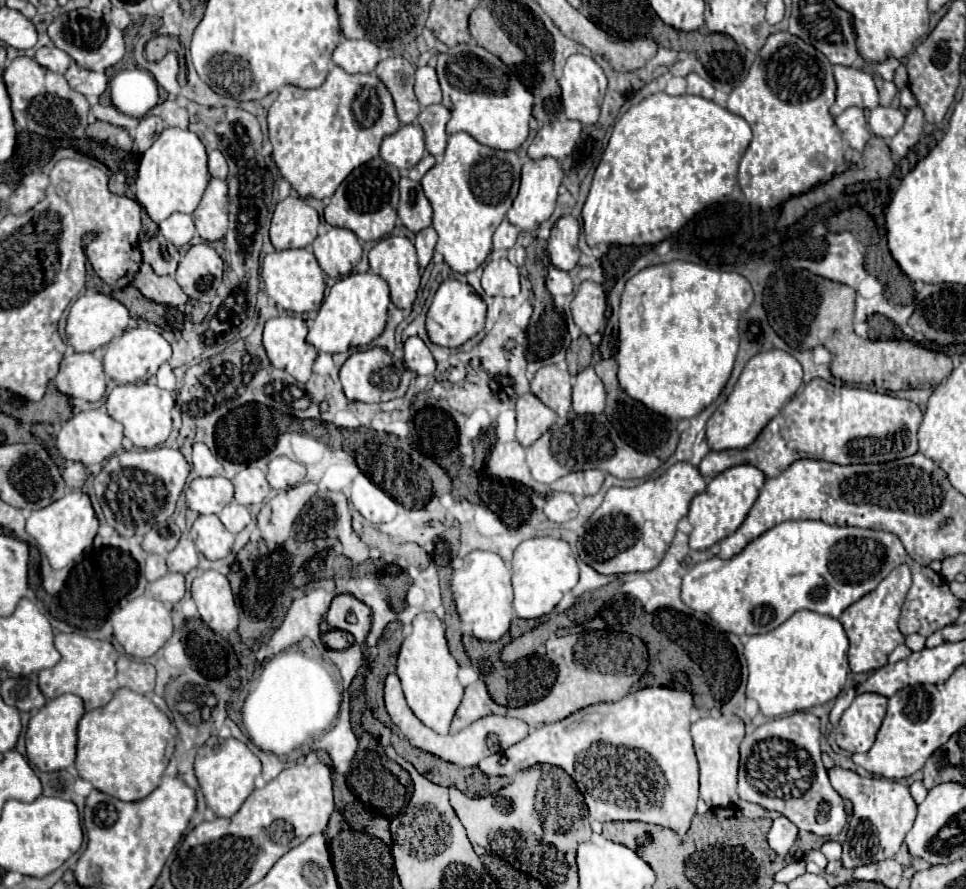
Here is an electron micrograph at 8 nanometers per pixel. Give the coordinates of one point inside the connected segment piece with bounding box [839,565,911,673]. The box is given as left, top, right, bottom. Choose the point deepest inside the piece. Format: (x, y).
(871, 623)

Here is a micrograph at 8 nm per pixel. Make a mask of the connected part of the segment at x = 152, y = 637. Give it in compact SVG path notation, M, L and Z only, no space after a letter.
M141 595L137 599L131 599L125 607L113 611L111 623L113 623L113 637L123 645L127 655L137 659L155 655L165 645L165 641L173 635L171 609L165 603L153 599L151 595Z

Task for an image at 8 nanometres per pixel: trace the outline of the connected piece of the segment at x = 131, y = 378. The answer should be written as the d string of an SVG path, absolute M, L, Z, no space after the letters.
M137 327L137 329L125 331L121 337L117 337L107 345L103 367L105 367L105 373L117 383L137 383L137 381L143 383L149 377L153 377L157 369L165 361L169 361L169 357L171 357L171 345L163 339L161 333L147 327Z

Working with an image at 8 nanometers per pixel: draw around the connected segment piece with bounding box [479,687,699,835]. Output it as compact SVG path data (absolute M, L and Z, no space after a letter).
M645 687L635 693L625 695L613 703L595 703L573 715L533 729L523 741L513 747L485 757L479 769L485 775L507 775L513 777L517 771L527 769L537 763L551 763L565 769L577 783L585 797L589 815L597 821L645 821L661 827L669 827L679 835L691 825L699 799L699 769L693 751L693 741L689 733L689 713L693 709L693 697L689 691L679 691L671 687Z

